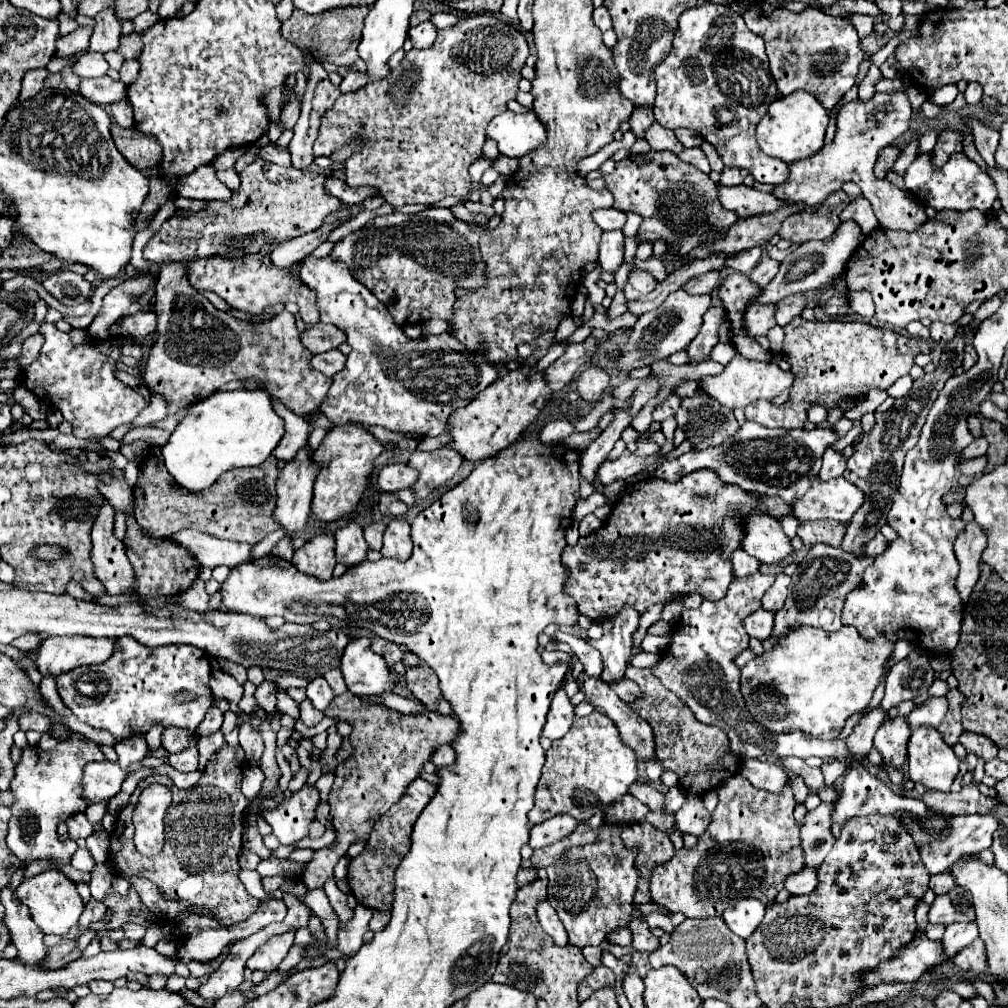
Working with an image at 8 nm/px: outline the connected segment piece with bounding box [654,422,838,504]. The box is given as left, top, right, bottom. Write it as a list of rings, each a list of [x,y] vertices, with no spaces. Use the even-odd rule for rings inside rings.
[[[744,422],[738,432],[726,438],[720,446],[706,450],[690,450],[666,464],[662,464],[654,474],[660,480],[678,482],[682,476],[692,474],[700,468],[714,470],[716,476],[724,484],[734,484],[744,492],[780,496],[786,502],[794,502],[798,494],[804,494],[810,488],[810,478],[820,472],[820,460],[824,450],[834,444],[838,438],[832,430],[782,430],[782,428],[766,428],[756,422]]]

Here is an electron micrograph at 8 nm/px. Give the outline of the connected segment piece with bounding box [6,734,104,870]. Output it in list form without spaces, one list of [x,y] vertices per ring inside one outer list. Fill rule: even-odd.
[[[72,734],[70,740],[58,742],[58,746],[50,752],[44,752],[32,746],[26,746],[22,750],[22,758],[16,764],[16,776],[10,784],[10,790],[14,792],[16,802],[10,806],[12,818],[10,818],[8,838],[6,838],[10,850],[22,862],[54,858],[58,862],[58,870],[70,862],[78,844],[74,844],[72,840],[62,842],[56,834],[56,828],[60,822],[66,822],[70,816],[90,806],[82,788],[84,766],[88,762],[102,760],[102,758],[104,754],[100,752],[98,744],[90,742],[82,734]]]

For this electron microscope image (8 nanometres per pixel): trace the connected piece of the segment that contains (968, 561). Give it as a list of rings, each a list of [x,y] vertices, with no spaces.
[[[968,522],[964,530],[956,536],[954,552],[960,562],[960,574],[956,578],[956,590],[960,592],[962,600],[966,602],[972,594],[972,588],[980,576],[980,554],[986,548],[986,534],[978,522]]]

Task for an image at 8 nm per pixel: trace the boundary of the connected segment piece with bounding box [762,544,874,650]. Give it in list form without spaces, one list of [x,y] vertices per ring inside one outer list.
[[[828,544],[812,546],[808,550],[808,554],[804,556],[804,560],[798,564],[796,572],[792,574],[788,600],[786,600],[784,608],[776,612],[774,630],[772,630],[772,636],[762,642],[764,648],[770,650],[778,642],[778,638],[782,634],[786,634],[786,630],[798,628],[798,626],[816,626],[816,628],[822,628],[826,632],[840,630],[842,628],[840,612],[842,612],[844,598],[850,590],[854,590],[860,584],[864,570],[872,562],[874,562],[872,556],[858,558],[842,548],[836,548],[836,546],[828,546]]]

